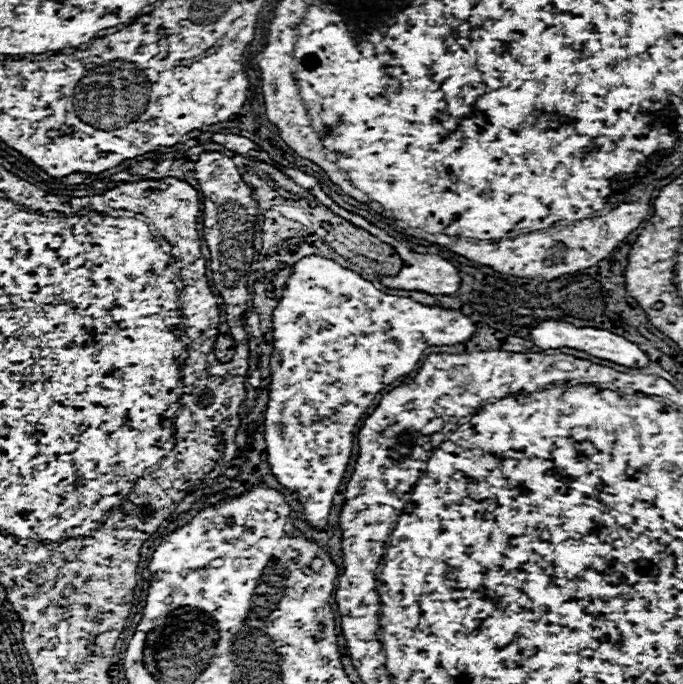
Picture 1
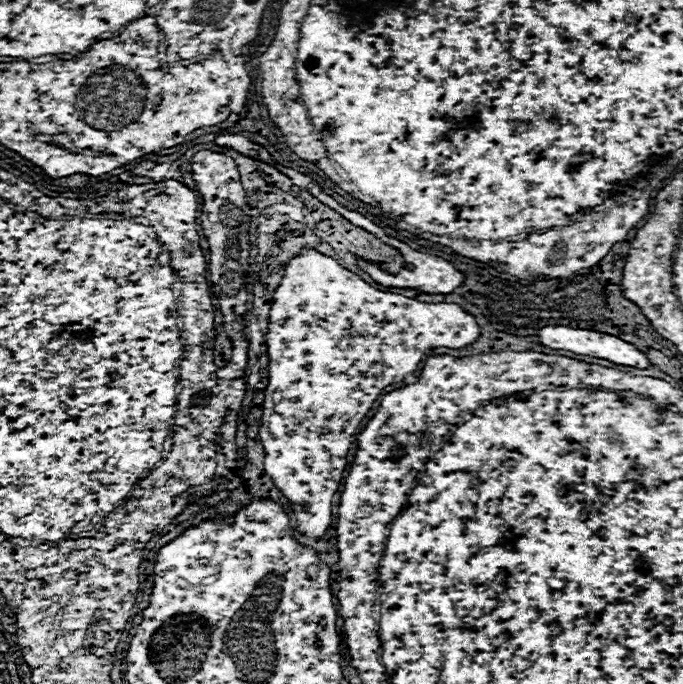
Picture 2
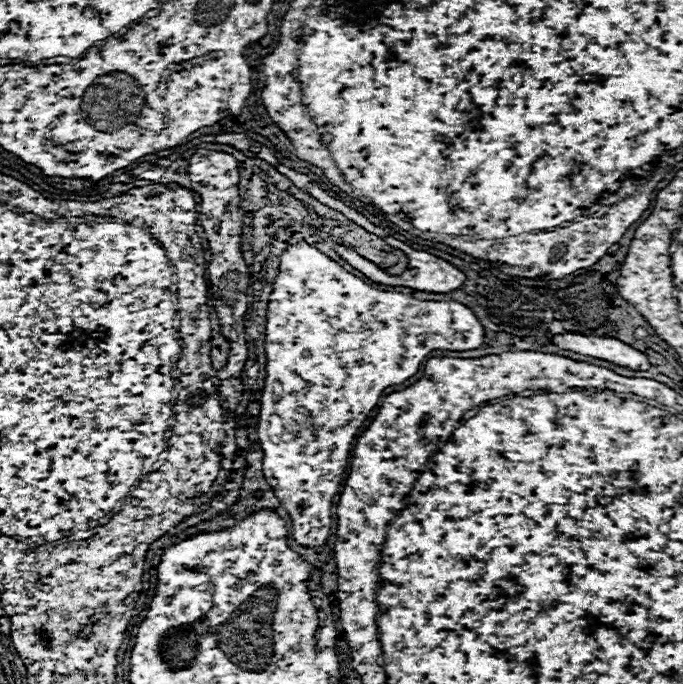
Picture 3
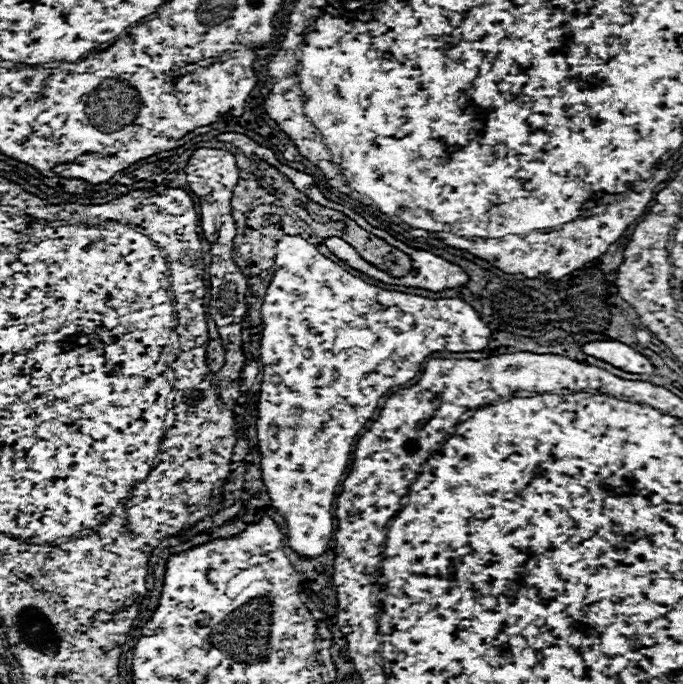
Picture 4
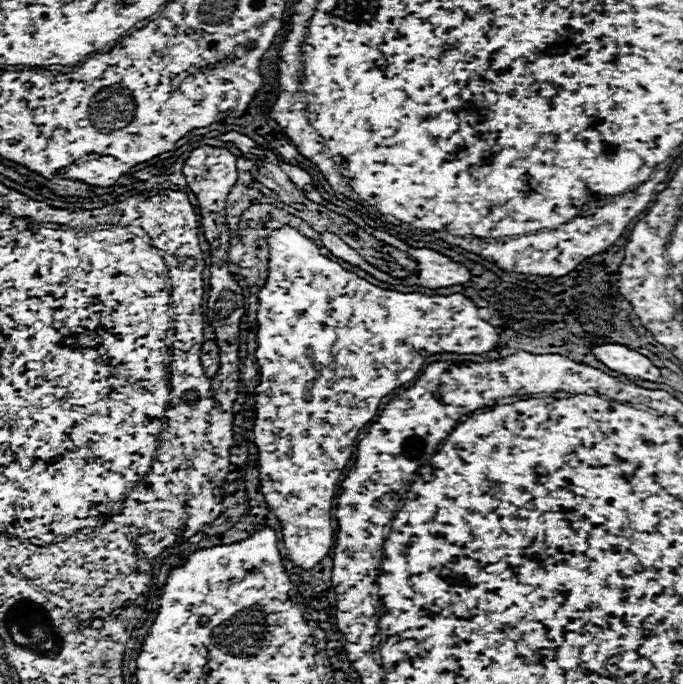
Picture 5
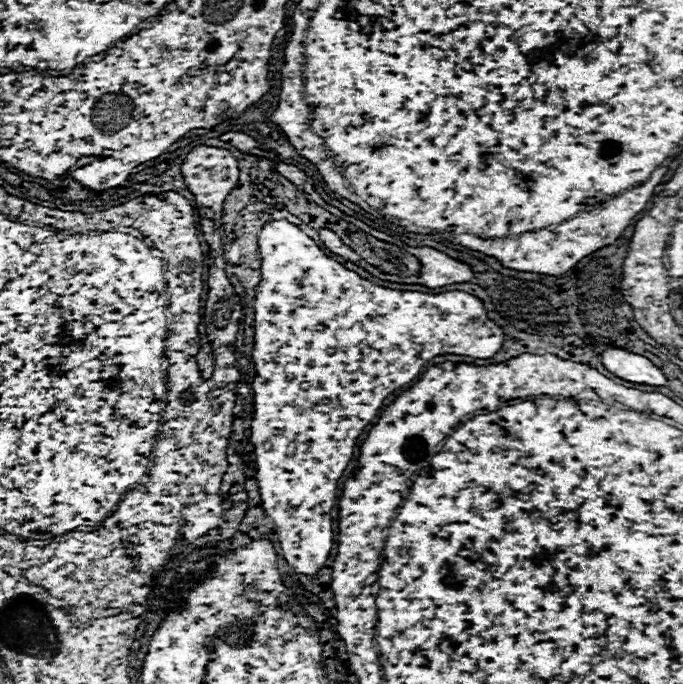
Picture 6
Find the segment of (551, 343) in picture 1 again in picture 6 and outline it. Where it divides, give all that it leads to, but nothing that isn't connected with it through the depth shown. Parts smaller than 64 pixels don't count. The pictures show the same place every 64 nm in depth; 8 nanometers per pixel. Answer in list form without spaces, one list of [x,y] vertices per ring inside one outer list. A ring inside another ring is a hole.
[[[610,346],[600,352],[602,364],[622,380],[638,382],[638,384],[652,384],[652,386],[666,386],[666,378],[660,368],[656,368],[648,358],[628,352],[624,348]]]

